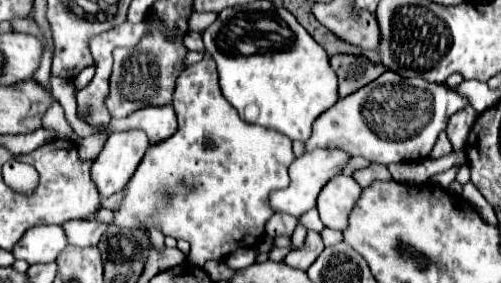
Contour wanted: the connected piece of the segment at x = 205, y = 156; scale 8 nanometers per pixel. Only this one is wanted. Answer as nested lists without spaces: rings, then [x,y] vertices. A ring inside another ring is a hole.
[[[210,55],[180,73],[172,104],[178,110],[178,131],[170,139],[148,147],[142,163],[124,189],[122,207],[114,217],[116,225],[122,227],[154,227],[174,239],[186,239],[192,245],[188,261],[204,267],[210,259],[220,261],[236,249],[256,247],[263,239],[264,227],[274,215],[268,197],[272,191],[288,185],[288,167],[294,161],[294,153],[286,135],[270,127],[246,123],[238,117],[238,111],[220,91],[216,63]]]

